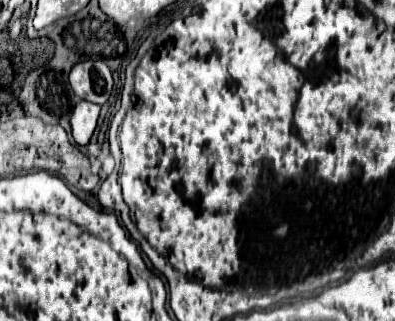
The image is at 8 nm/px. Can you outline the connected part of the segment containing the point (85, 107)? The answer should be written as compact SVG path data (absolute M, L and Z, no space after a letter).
M79 102L73 110L71 116L71 128L73 128L73 138L77 144L85 146L97 126L97 118L99 118L99 106L93 102Z

